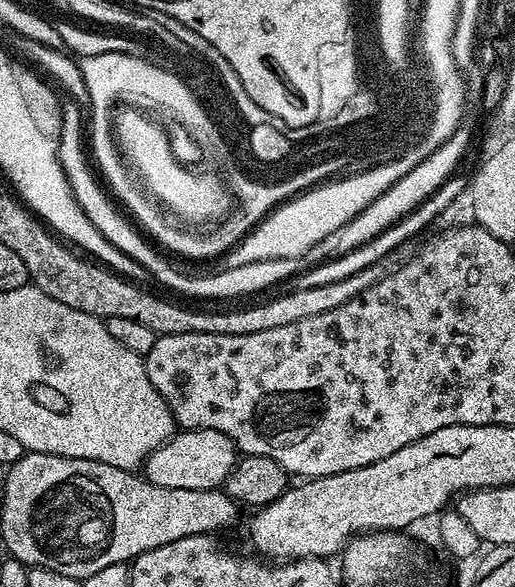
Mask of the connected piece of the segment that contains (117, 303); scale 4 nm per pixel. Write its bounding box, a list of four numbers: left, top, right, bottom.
[18,230,412,336]

